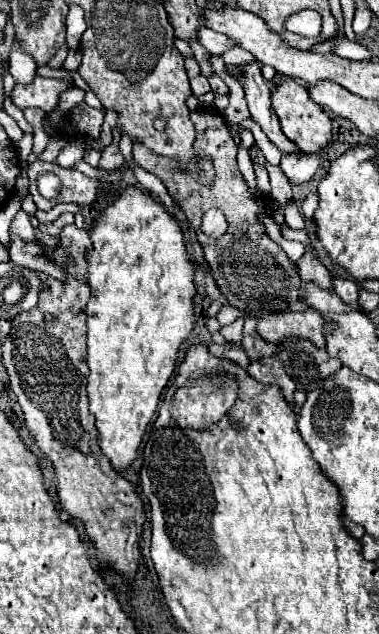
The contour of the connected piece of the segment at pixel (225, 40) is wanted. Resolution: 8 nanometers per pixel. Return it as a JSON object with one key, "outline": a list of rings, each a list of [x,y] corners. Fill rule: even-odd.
{"outline":[[[201,27],[201,29],[199,29],[199,43],[201,43],[209,53],[215,53],[215,55],[221,55],[223,51],[227,51],[229,47],[235,45],[227,35],[217,33],[217,31],[211,31],[211,29],[207,29],[207,27]]]}

